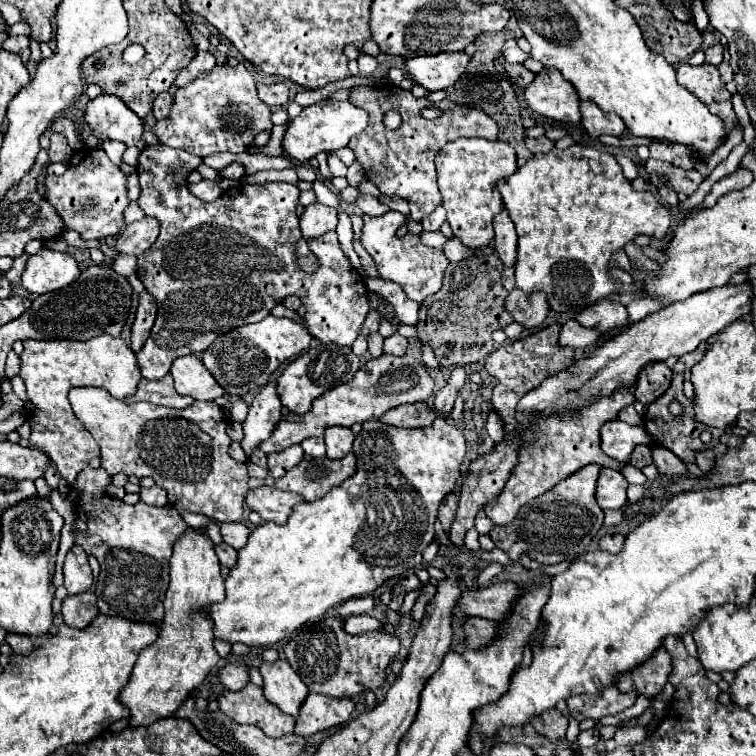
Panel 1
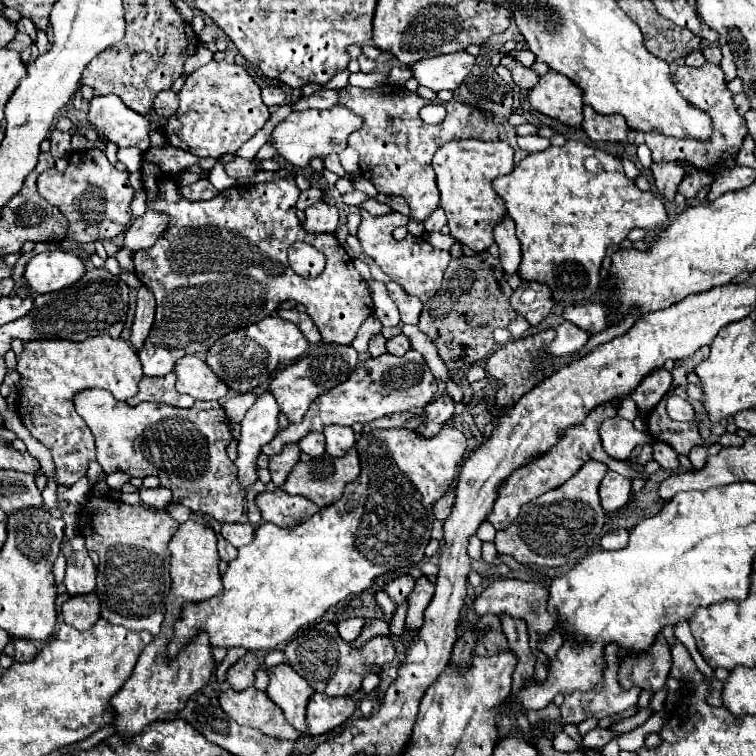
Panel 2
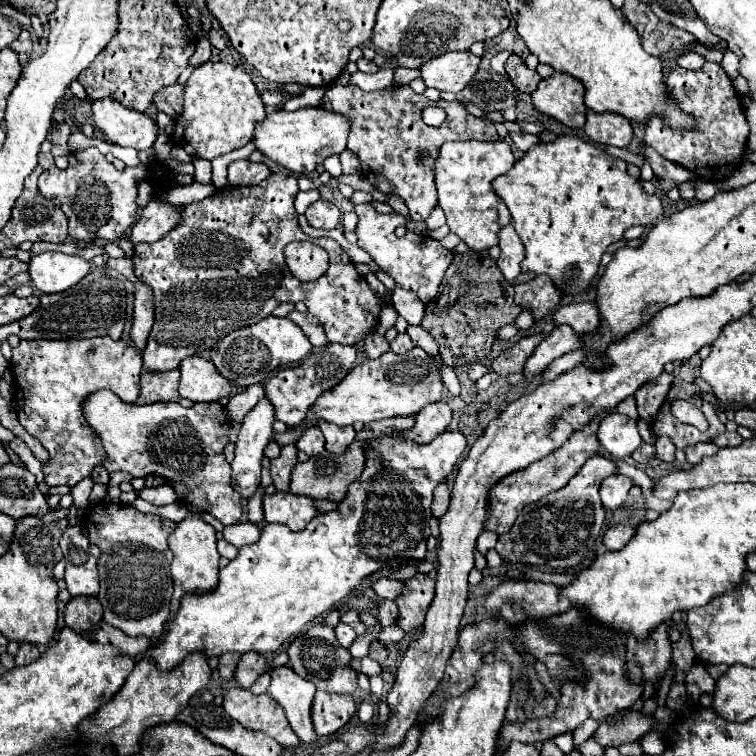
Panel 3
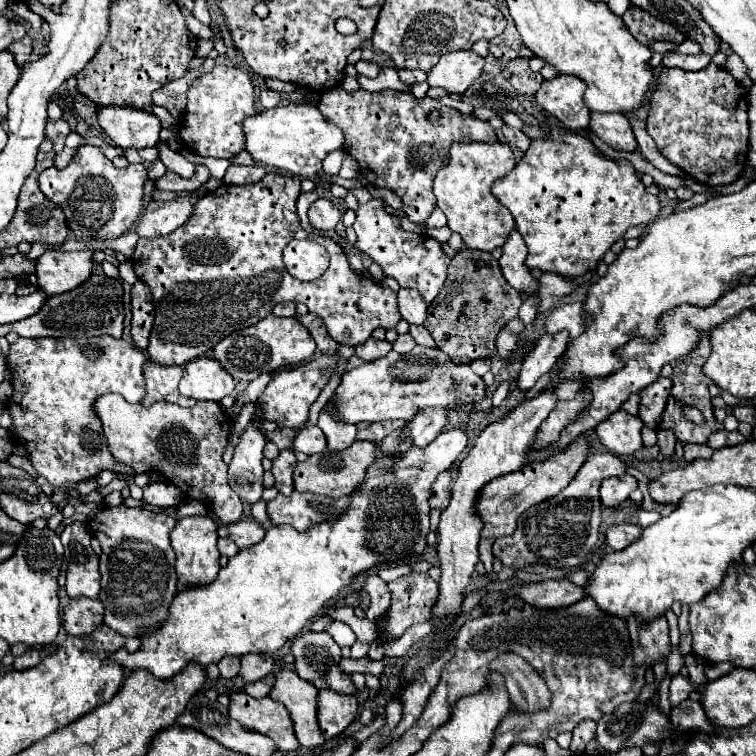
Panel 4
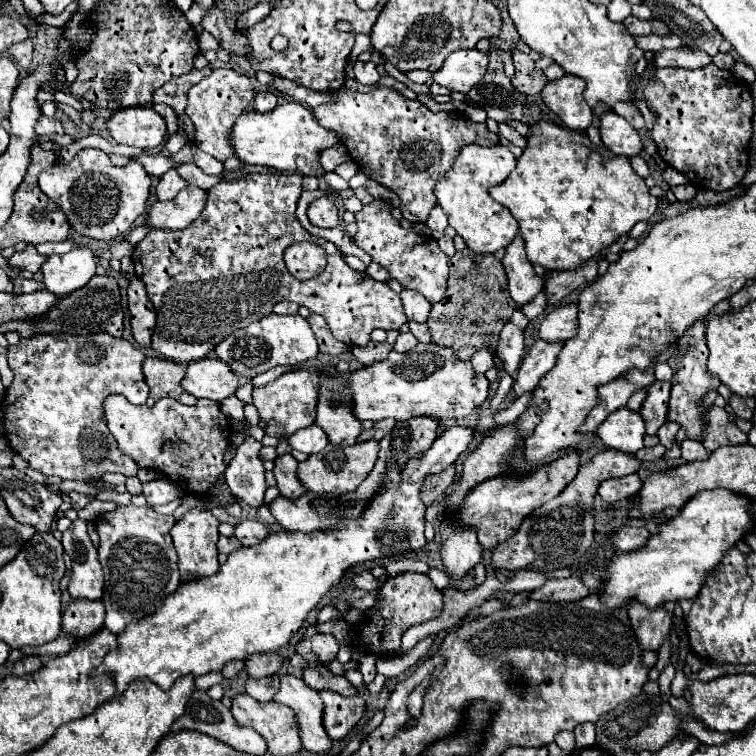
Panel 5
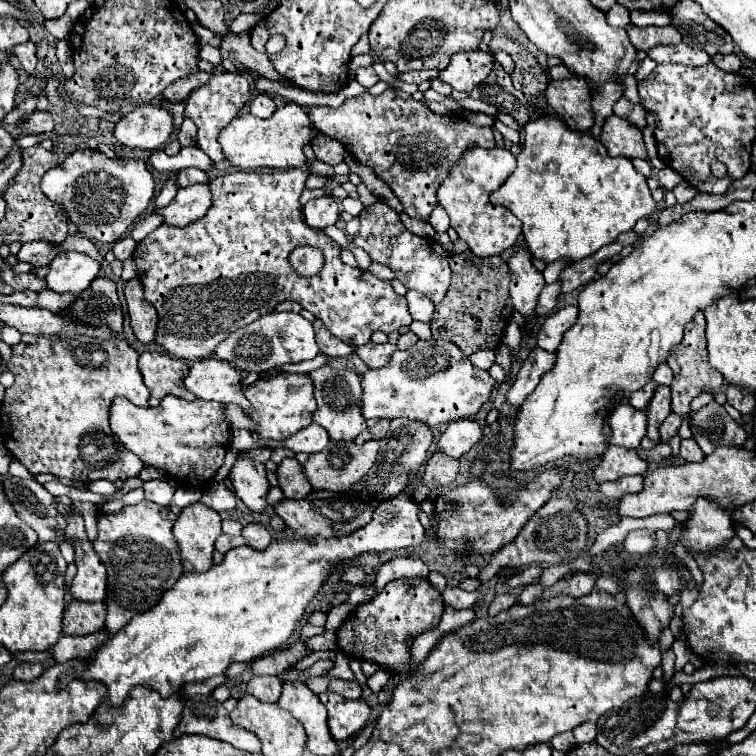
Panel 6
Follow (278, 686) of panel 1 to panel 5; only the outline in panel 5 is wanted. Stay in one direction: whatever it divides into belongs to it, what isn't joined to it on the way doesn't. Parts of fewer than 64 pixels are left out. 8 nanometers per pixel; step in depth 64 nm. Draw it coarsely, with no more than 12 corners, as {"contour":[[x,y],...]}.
{"contour":[[282,674],[274,700],[294,710],[306,750],[326,752],[322,700]]}

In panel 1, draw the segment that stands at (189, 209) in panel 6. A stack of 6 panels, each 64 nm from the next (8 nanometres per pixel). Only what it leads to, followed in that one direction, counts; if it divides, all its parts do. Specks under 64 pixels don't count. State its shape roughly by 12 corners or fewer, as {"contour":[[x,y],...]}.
{"contour":[[146,216],[124,226],[120,254],[140,256],[158,238],[158,220]]}

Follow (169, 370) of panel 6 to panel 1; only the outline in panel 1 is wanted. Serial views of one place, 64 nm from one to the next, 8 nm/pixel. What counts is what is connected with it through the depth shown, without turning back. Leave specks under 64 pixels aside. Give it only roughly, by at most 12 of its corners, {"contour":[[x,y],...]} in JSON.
{"contour":[[172,378],[140,380],[132,402],[188,408],[194,400],[174,390]]}

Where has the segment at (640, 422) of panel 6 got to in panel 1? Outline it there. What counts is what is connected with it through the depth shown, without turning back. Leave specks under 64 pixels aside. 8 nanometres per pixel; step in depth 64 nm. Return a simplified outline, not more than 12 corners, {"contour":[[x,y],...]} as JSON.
{"contour":[[622,420],[600,430],[602,452],[622,464],[636,444],[652,438],[642,426]]}

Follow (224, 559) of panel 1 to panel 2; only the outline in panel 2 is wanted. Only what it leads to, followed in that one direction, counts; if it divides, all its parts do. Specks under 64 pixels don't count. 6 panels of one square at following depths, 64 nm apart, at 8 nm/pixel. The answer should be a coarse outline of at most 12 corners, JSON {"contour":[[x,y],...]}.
{"contour":[[224,538],[218,540],[220,560],[232,562],[236,548]]}

